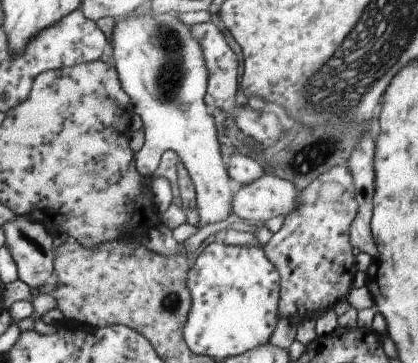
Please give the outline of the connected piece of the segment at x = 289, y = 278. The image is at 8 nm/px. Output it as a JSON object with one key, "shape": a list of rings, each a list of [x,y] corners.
{"shape":[[[342,165],[332,167],[326,173],[318,175],[308,187],[302,189],[298,199],[300,201],[296,203],[296,209],[284,217],[282,227],[270,237],[262,249],[264,256],[278,273],[277,320],[279,317],[286,317],[288,323],[296,325],[296,327],[305,317],[316,320],[320,314],[332,309],[338,301],[346,299],[351,291],[352,277],[357,269],[354,265],[354,256],[351,253],[349,228],[358,213],[352,175],[350,175],[348,167]]]}

